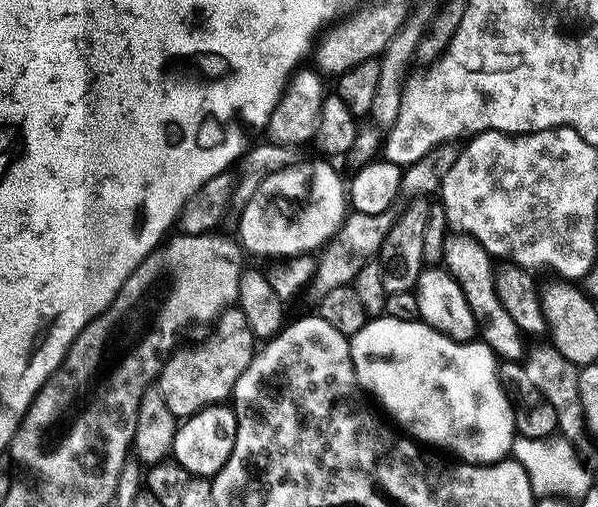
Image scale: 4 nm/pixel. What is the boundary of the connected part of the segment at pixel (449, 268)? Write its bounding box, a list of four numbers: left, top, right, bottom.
[442,235,518,361]

